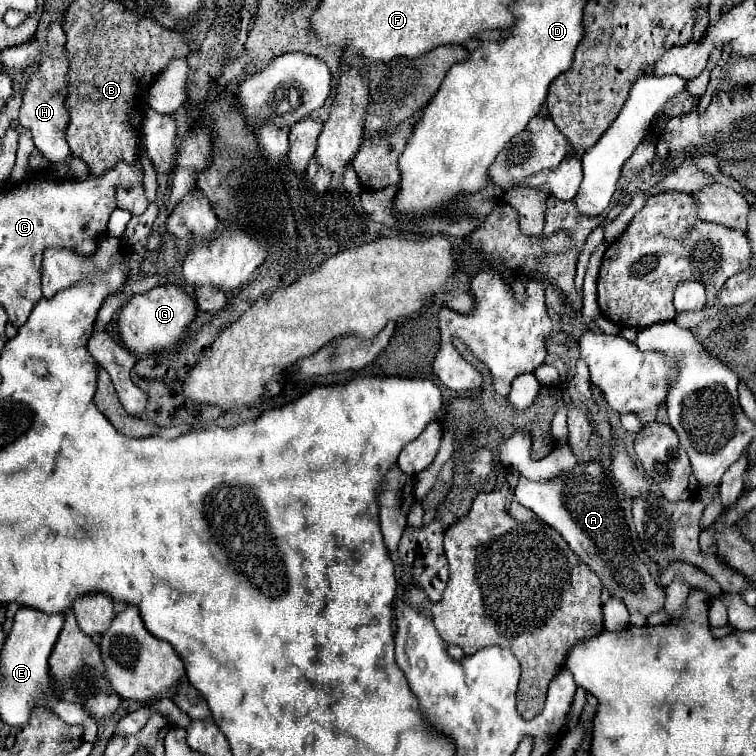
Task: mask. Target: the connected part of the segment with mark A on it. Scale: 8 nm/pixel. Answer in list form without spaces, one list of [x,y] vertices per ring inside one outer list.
[[[601,462],[579,464],[557,478],[541,482],[519,478],[513,496],[519,504],[535,512],[537,518],[555,528],[567,540],[569,548],[599,576],[603,588],[607,588],[611,596],[623,598],[629,610],[637,610],[643,616],[663,610],[665,588],[651,580],[647,566],[643,566],[641,558],[635,554],[623,508]]]

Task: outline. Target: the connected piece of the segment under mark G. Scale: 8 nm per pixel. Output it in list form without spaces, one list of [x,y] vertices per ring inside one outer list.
[[[157,286],[147,294],[135,294],[121,308],[117,326],[123,344],[137,356],[147,356],[155,350],[173,350],[183,340],[187,326],[197,314],[195,300],[175,286]]]

